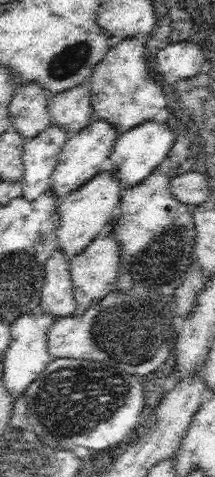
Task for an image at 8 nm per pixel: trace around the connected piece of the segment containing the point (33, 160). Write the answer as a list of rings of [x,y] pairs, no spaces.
[[[51,124],[35,138],[26,139],[22,155],[24,174],[21,181],[21,196],[25,199],[35,200],[52,186],[53,172],[68,136],[65,130]]]

